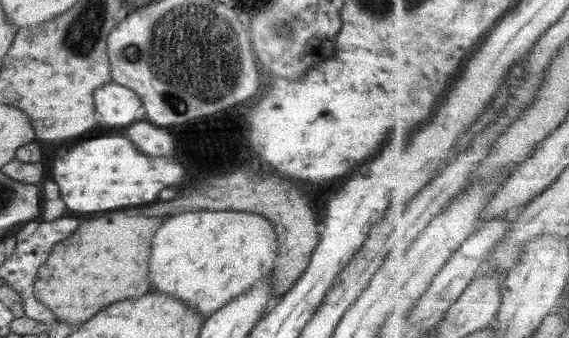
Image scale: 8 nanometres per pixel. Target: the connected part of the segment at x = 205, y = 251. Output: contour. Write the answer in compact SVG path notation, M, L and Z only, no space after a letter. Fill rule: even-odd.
M180 213L168 217L152 239L150 281L156 291L184 301L205 321L271 275L278 246L270 221L254 213Z

